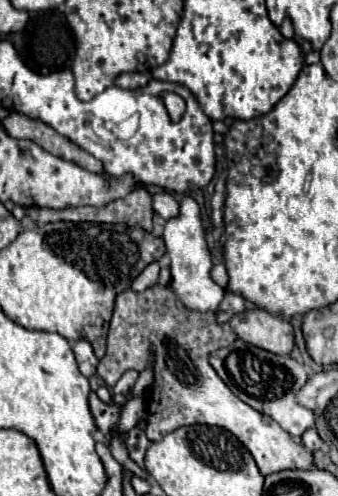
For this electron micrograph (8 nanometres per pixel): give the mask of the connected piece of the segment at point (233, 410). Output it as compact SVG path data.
M152 285L142 293L128 289L116 299L108 333L108 351L98 365L98 375L108 387L114 387L124 371L146 369L150 347L154 347L156 375L146 397L146 435L150 441L160 441L166 433L184 425L216 425L238 437L238 441L252 453L264 477L284 469L316 467L314 455L302 443L296 443L276 421L240 401L210 367L208 353L230 346L236 339L237 335L228 323L220 325L214 313L194 313L186 309L178 297L174 297L170 287Z

